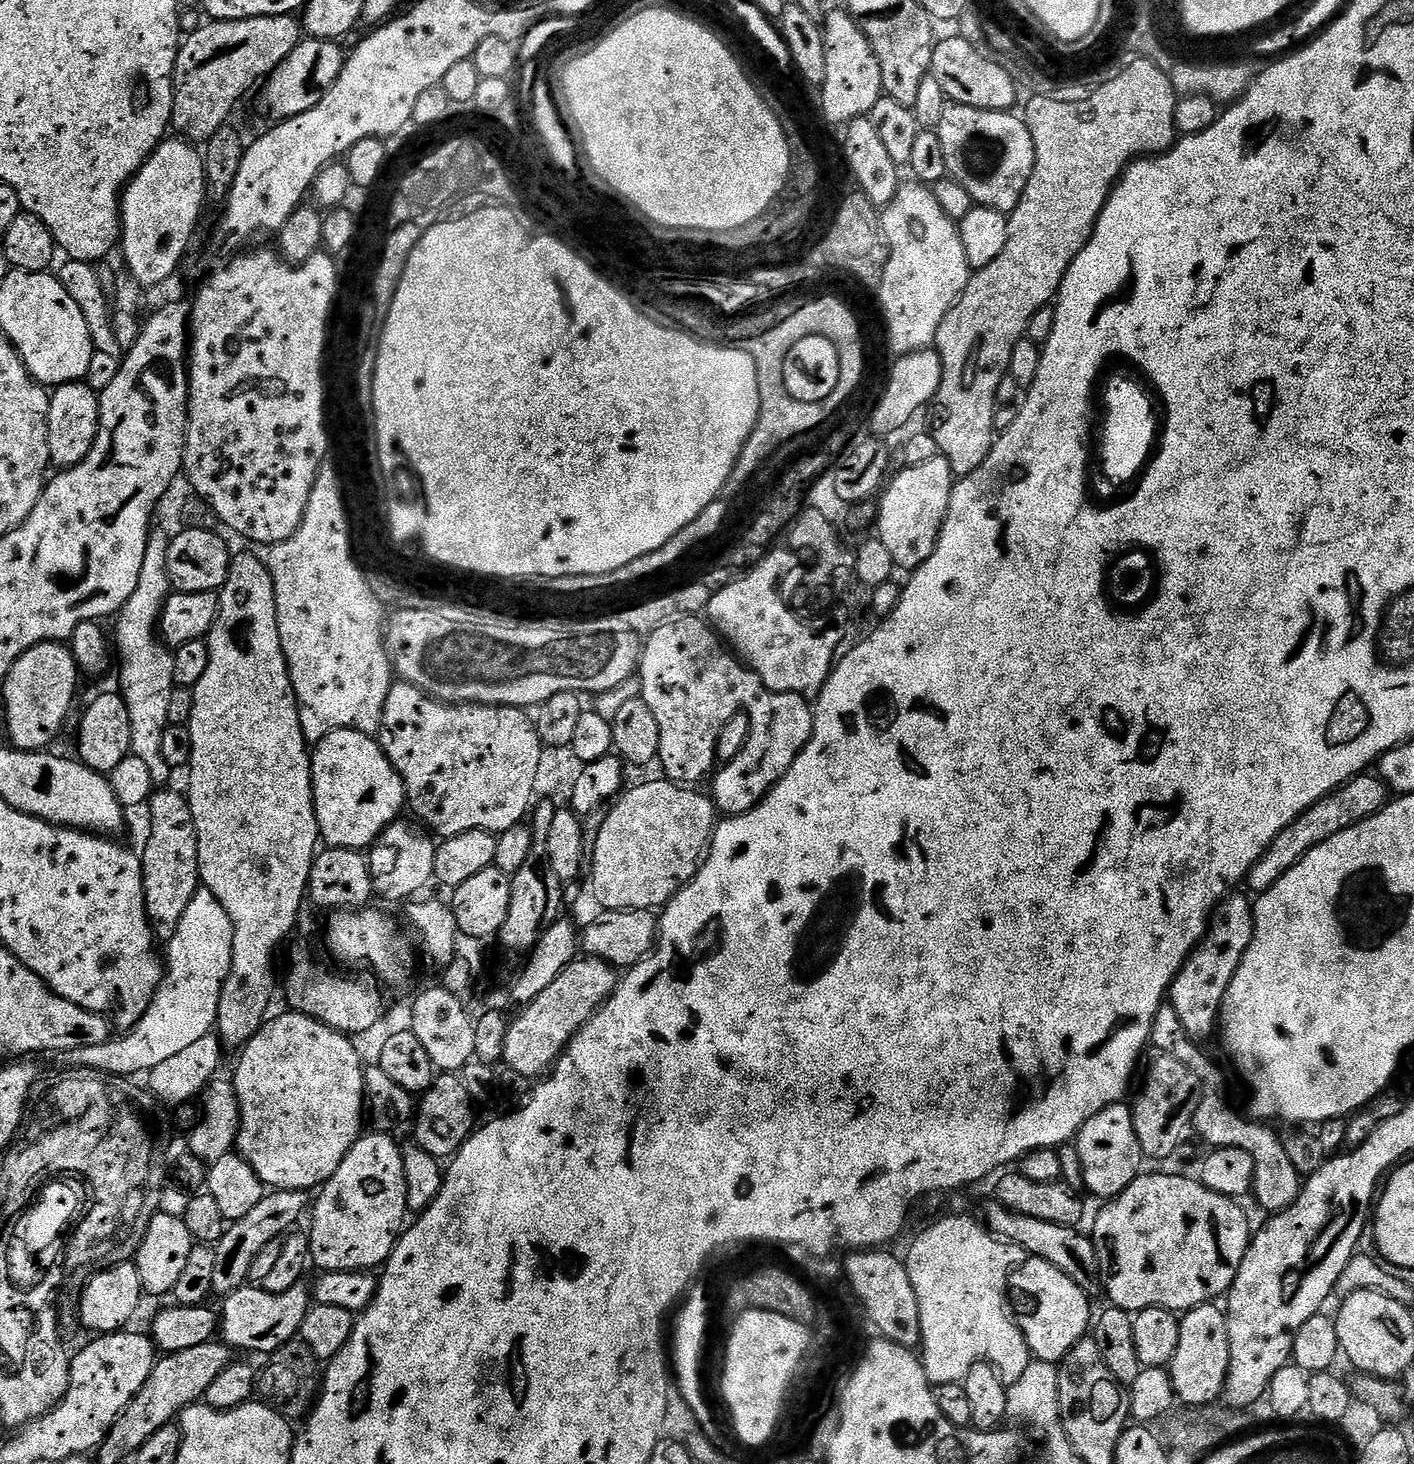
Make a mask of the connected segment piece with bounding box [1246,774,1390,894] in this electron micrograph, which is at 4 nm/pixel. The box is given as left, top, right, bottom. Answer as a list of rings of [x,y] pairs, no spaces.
[[[1379,775],[1355,776],[1353,780],[1349,780],[1347,784],[1318,801],[1309,812],[1304,812],[1290,826],[1286,826],[1282,834],[1278,834],[1278,838],[1269,846],[1266,854],[1262,854],[1260,861],[1248,871],[1247,887],[1252,887],[1253,893],[1256,894],[1270,890],[1270,886],[1274,886],[1274,882],[1278,882],[1278,878],[1282,878],[1286,870],[1302,862],[1302,858],[1306,858],[1306,854],[1310,854],[1314,846],[1322,846],[1326,838],[1334,838],[1334,834],[1342,834],[1342,830],[1350,830],[1350,826],[1370,819],[1374,814],[1381,812],[1389,802],[1390,789]]]

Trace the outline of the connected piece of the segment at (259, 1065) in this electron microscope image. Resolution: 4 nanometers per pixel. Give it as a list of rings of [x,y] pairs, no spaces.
[[[300,1012],[285,1013],[285,1016],[273,1015],[239,1053],[234,1075],[241,1112],[236,1144],[239,1155],[269,1189],[308,1192],[319,1189],[336,1173],[344,1155],[362,1135],[360,1123],[366,1120],[366,1068],[360,1065],[360,1056],[352,1045],[355,1043],[345,1033],[335,1032]]]

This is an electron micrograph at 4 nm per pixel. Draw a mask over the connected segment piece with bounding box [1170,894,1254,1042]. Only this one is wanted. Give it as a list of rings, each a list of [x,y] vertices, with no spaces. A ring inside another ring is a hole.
[[[1240,894],[1229,895],[1216,909],[1209,923],[1208,933],[1192,951],[1170,989],[1170,1002],[1174,1010],[1178,1010],[1178,1018],[1182,1018],[1182,1026],[1186,1026],[1188,1033],[1197,1042],[1204,1042],[1212,1031],[1217,1031],[1220,1007],[1226,998],[1226,990],[1234,974],[1238,974],[1238,966],[1254,934],[1253,901],[1236,895]]]

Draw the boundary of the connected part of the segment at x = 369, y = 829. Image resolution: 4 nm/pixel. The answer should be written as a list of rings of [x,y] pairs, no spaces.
[[[353,728],[334,730],[315,744],[310,755],[312,757],[312,801],[316,807],[320,835],[327,847],[367,849],[387,827],[401,819],[400,811],[405,811],[406,808],[404,780],[400,773],[394,770],[390,758],[386,758],[376,736],[367,736]]]

